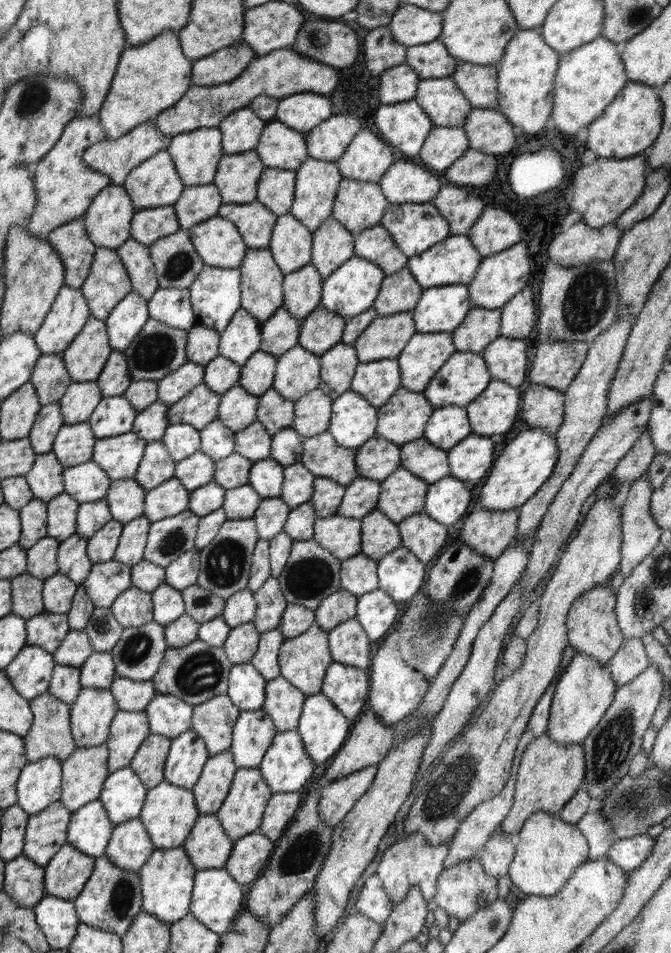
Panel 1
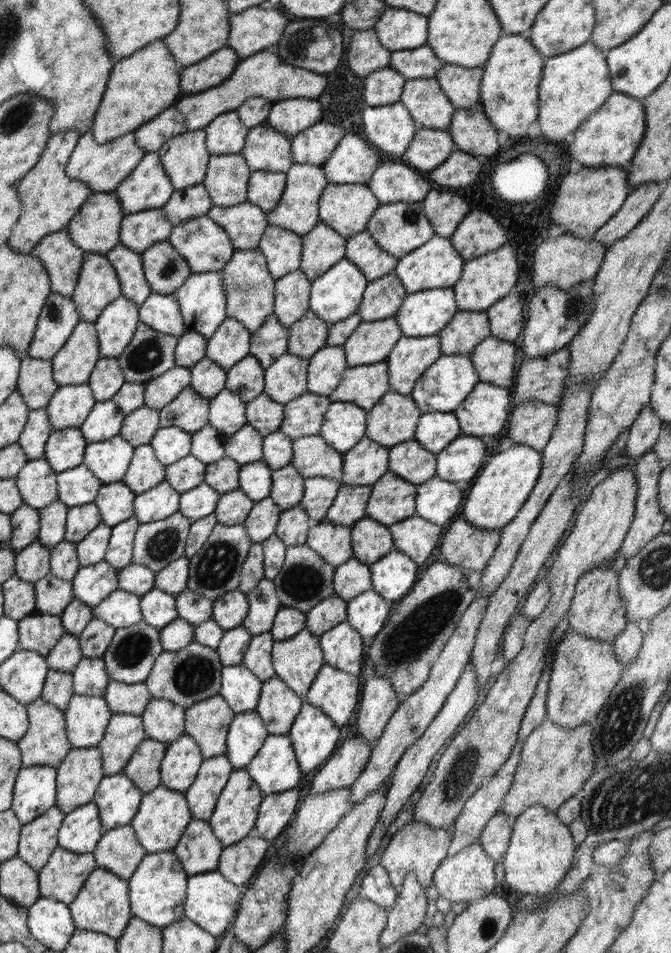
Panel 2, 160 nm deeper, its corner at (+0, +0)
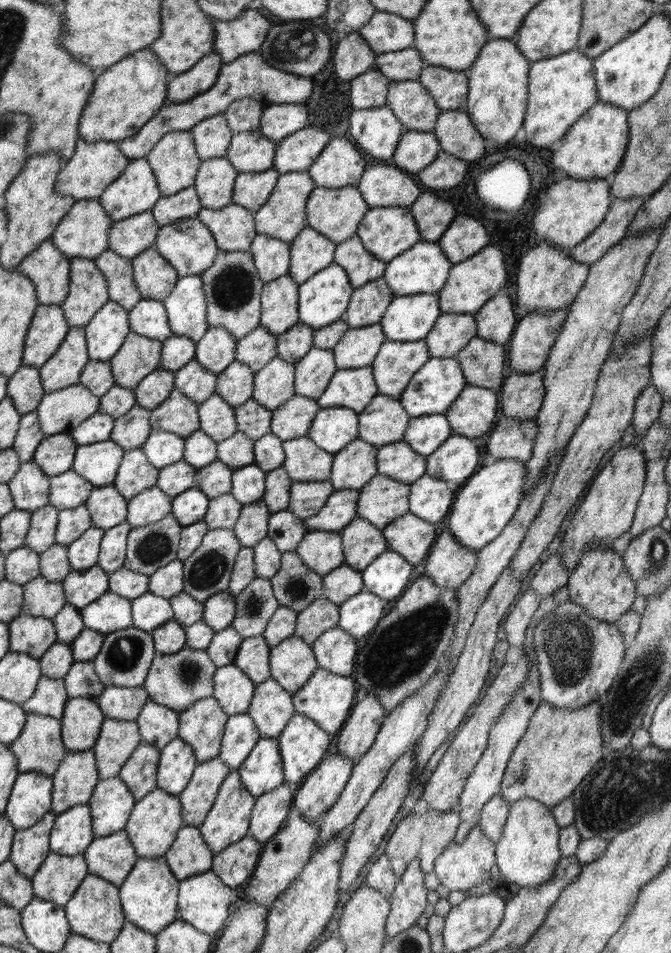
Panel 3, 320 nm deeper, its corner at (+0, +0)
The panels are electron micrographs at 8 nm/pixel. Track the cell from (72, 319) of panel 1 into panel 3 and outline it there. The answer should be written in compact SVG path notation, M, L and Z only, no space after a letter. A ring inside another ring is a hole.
M60 304L38 305L25 336L22 365L40 368L58 350L69 328Z

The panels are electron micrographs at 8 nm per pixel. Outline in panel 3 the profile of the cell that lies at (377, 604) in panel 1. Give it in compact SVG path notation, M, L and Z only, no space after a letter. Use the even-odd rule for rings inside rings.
M366 590L348 598L339 605L337 626L355 640L366 636L384 616L385 601Z

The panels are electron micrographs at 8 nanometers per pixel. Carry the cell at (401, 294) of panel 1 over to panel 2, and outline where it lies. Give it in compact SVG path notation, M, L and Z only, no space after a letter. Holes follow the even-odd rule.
M395 272L368 282L357 313L366 322L394 317L408 296L402 280Z

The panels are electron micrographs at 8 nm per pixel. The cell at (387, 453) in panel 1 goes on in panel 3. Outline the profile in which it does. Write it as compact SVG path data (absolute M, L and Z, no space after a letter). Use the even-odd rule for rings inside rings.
M360 437L333 453L329 481L334 490L359 490L377 474L377 447Z

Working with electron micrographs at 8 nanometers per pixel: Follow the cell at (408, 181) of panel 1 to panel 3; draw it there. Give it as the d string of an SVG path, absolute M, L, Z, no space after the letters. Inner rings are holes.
M370 165L356 185L370 209L376 207L410 207L422 193L415 176L397 167Z

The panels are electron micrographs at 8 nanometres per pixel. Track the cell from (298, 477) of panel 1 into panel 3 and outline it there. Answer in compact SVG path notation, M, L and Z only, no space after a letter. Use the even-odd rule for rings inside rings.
M282 466L271 470L265 478L263 501L271 513L287 510L293 480Z

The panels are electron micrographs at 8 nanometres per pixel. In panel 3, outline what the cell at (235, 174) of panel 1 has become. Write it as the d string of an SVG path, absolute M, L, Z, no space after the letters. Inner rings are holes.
M225 157L202 161L193 184L201 208L220 210L232 203L238 174Z

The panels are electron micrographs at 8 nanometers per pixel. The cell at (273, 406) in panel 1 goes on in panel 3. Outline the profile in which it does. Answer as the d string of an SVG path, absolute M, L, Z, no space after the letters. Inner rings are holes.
M254 399L235 407L235 417L238 431L253 441L271 433L272 410L260 406Z

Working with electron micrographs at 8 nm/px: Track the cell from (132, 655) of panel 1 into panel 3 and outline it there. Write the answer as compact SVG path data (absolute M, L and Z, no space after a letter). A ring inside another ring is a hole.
M132 625L124 630L116 630L105 635L102 650L92 662L98 679L105 687L136 688L145 683L148 670L154 662L154 656L156 656L156 649L154 649L152 635Z

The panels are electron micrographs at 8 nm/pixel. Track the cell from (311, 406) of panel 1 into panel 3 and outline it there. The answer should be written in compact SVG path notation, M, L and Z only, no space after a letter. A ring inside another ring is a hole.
M296 394L291 396L272 411L271 434L283 441L308 437L313 418L320 409L316 400Z

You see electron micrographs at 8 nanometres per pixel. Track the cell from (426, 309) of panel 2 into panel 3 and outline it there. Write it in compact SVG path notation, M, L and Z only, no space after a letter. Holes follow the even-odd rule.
M436 293L395 296L379 324L388 340L418 341L426 338L441 314Z

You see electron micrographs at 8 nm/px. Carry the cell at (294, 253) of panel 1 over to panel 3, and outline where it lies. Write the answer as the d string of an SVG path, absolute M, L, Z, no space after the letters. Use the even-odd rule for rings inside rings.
M257 234L251 242L249 252L252 253L262 283L268 283L272 279L288 275L290 264L288 242Z

